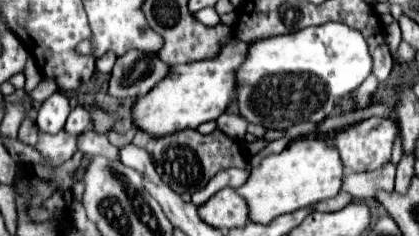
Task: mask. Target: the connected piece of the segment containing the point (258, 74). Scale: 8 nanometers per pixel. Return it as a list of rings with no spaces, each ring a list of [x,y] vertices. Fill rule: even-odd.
[[[325,23],[319,27],[307,27],[303,31],[269,37],[249,45],[247,61],[237,69],[237,105],[241,115],[249,123],[259,123],[265,129],[289,129],[297,123],[319,123],[331,111],[333,105],[353,93],[373,69],[373,57],[369,53],[369,45],[363,39],[361,31],[345,25],[345,23]]]

